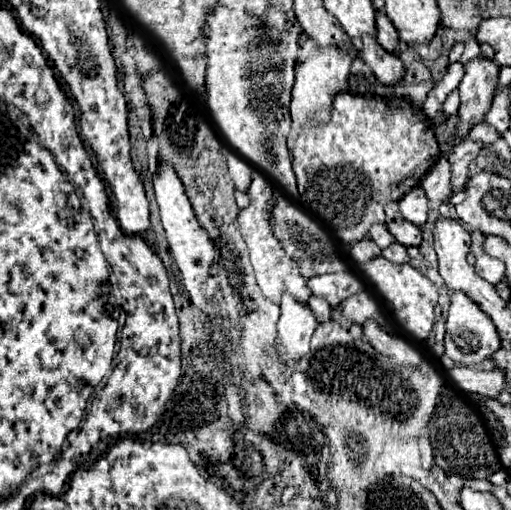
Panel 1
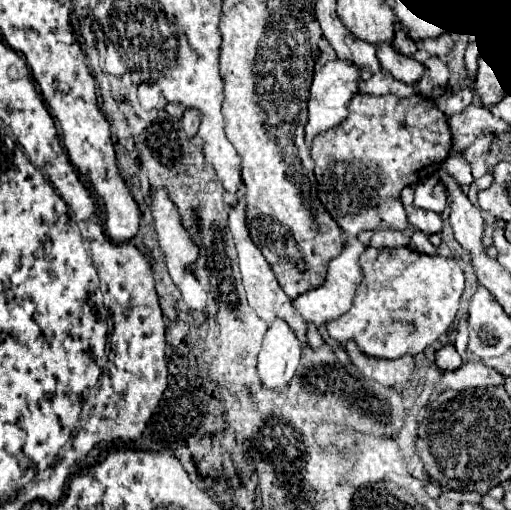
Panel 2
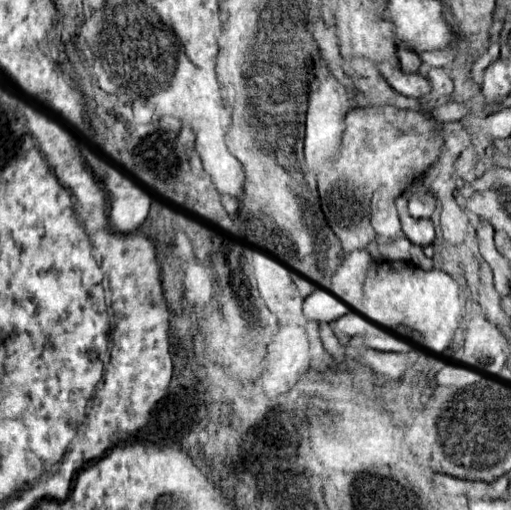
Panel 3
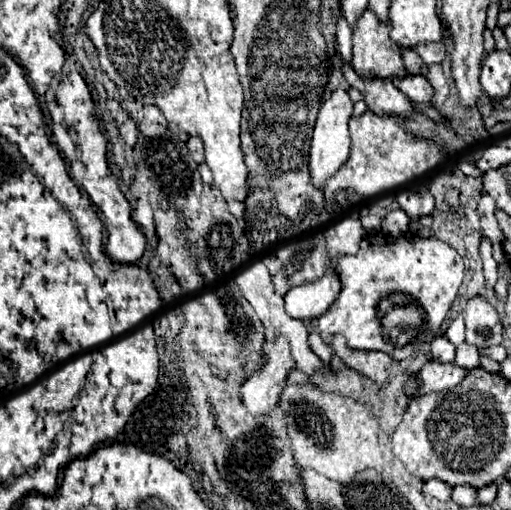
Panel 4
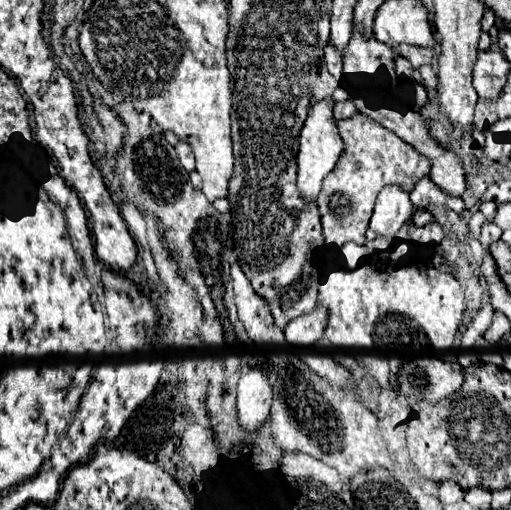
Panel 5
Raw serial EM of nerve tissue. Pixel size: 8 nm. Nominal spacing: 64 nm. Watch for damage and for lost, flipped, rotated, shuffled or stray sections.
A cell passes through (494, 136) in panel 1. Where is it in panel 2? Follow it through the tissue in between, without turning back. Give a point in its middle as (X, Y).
(466, 126)

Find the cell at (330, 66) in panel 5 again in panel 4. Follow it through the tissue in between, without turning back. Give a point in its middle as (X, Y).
(343, 31)

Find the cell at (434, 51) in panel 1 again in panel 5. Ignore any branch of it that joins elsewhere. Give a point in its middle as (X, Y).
(418, 57)

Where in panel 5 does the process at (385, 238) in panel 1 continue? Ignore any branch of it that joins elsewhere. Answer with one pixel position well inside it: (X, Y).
(392, 210)

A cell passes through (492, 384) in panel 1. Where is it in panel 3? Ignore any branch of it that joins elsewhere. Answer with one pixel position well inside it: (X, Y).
(456, 375)

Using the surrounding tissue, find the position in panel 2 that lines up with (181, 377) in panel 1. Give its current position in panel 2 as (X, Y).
(170, 381)

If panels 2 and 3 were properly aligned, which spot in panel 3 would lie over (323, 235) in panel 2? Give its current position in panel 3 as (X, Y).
(327, 249)

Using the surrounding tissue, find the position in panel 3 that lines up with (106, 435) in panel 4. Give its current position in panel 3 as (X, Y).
(119, 439)

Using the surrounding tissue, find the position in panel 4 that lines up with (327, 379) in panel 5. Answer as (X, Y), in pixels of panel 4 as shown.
(329, 393)

